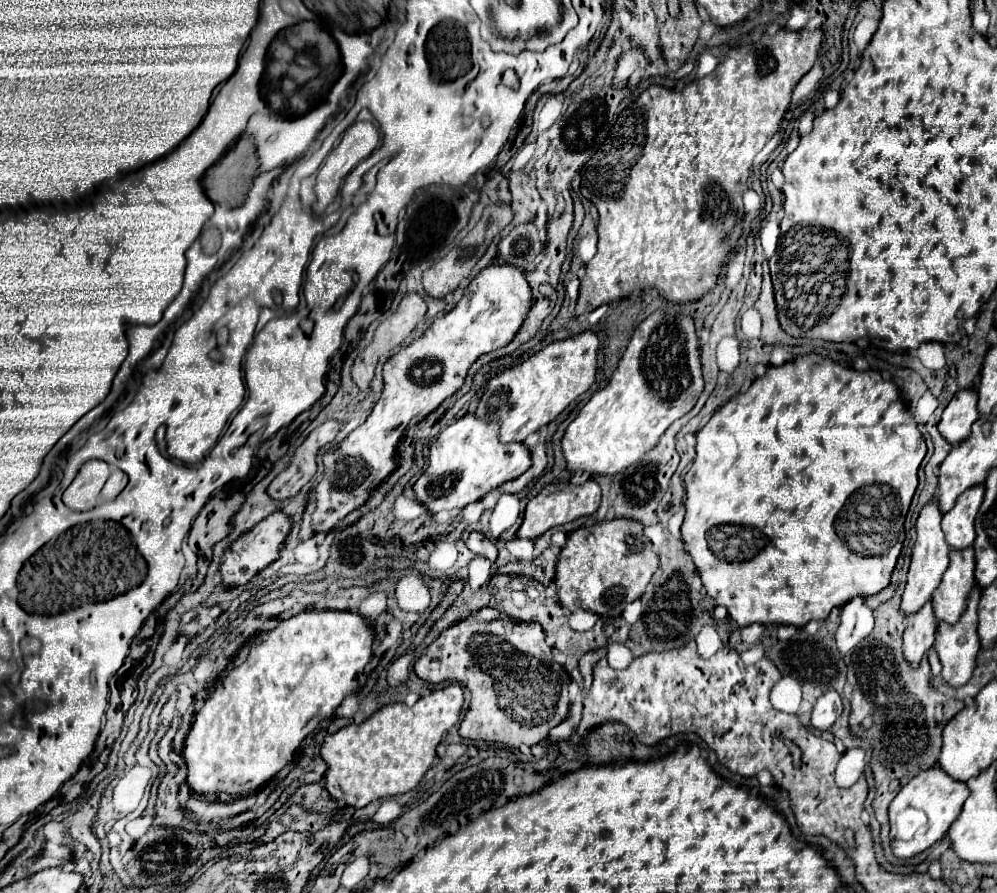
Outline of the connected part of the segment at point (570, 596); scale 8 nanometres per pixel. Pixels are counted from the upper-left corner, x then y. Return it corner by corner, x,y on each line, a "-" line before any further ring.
606,519
590,529
578,529
568,535
556,563
554,583
562,607
586,609
600,617
618,617
622,609
640,599
658,569
658,555
642,533
642,523
630,519

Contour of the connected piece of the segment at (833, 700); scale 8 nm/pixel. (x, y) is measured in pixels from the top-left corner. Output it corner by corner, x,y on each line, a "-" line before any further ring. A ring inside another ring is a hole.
826,691
826,695
822,695
812,711
810,723
814,729
820,731
828,731
832,727
832,723
840,717
842,713
842,699
836,691

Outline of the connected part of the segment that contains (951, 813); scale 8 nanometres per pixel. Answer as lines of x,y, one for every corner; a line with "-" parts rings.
932,767
910,779
890,803
890,847
894,857
910,859
940,841
962,813
968,793
970,791
964,783
958,783
956,779
952,781
940,767

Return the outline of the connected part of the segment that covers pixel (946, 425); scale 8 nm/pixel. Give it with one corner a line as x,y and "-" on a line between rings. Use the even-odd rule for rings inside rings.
966,389
958,391
954,399
946,405
938,423
938,431
950,445
960,445
970,435
972,423
980,417
976,403
978,395
972,389

